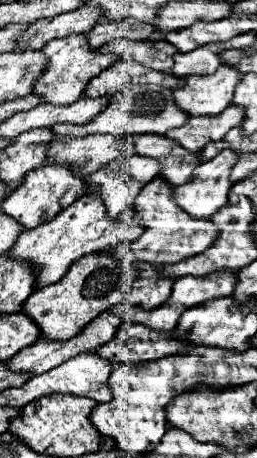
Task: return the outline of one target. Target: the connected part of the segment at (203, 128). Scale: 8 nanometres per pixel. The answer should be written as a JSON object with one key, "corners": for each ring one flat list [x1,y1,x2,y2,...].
{"corners":[[226,107,220,115,214,117,190,117,178,129,170,129,166,133,168,139,180,143,186,151,196,153,210,141,220,141,232,127,240,125,240,107]]}

